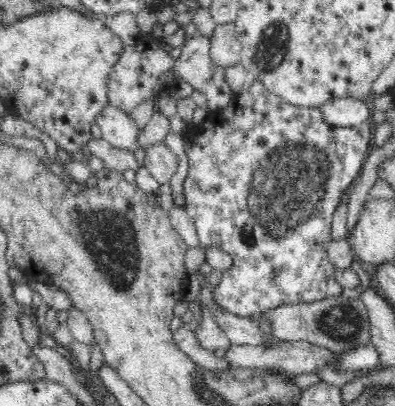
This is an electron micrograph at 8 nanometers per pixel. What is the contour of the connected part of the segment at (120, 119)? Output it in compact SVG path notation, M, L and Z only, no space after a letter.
M109 105L96 117L102 137L117 149L133 153L138 148L139 128L121 108Z

